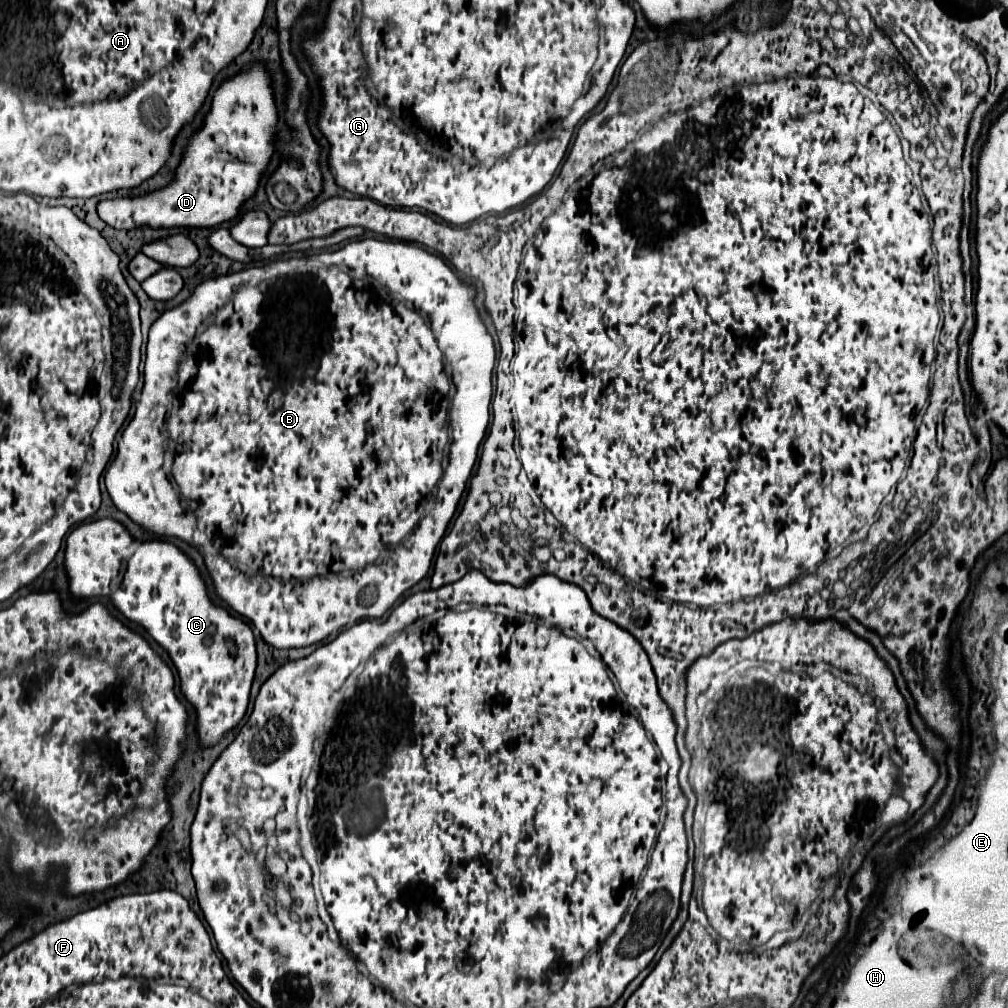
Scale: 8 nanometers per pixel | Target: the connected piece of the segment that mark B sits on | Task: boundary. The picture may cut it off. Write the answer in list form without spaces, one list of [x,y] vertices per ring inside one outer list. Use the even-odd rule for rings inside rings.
[[[375,238],[352,240],[341,250],[326,250],[307,256],[305,260],[293,258],[273,262],[269,266],[247,267],[237,274],[227,274],[203,282],[195,288],[189,300],[173,310],[163,312],[151,326],[143,370],[145,384],[135,404],[135,414],[121,434],[117,454],[105,472],[105,486],[113,504],[121,512],[157,536],[181,538],[197,546],[199,528],[205,534],[203,538],[207,538],[207,544],[201,544],[201,554],[205,556],[205,564],[217,594],[235,612],[249,618],[267,644],[279,650],[311,646],[361,620],[381,618],[409,588],[413,588],[429,572],[435,548],[457,510],[467,478],[477,460],[477,448],[489,424],[493,366],[493,340],[477,314],[473,304],[473,290],[463,284],[439,256],[425,252],[419,246],[383,242]],[[327,262],[335,262],[335,266],[327,268]],[[437,340],[443,340],[443,352],[439,350]],[[445,364],[451,366],[455,384],[455,396],[451,402],[445,400],[449,394],[449,380],[443,372]],[[167,420],[169,426],[173,426],[171,440],[177,442],[173,464],[177,486],[173,486],[163,470],[163,458],[167,450]],[[445,444],[449,444],[447,468],[441,466]]]

